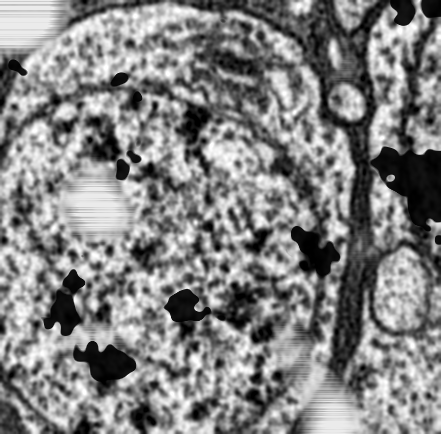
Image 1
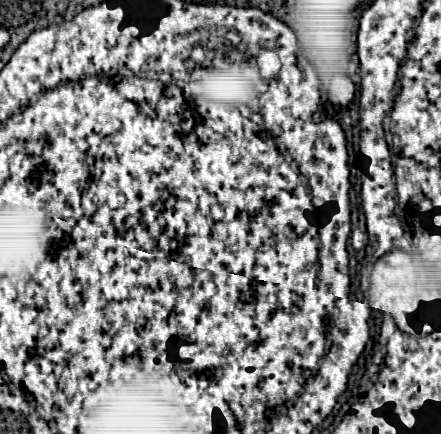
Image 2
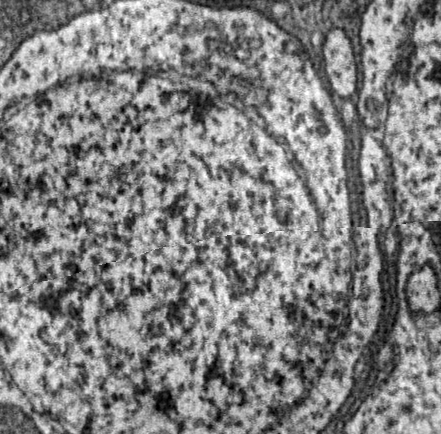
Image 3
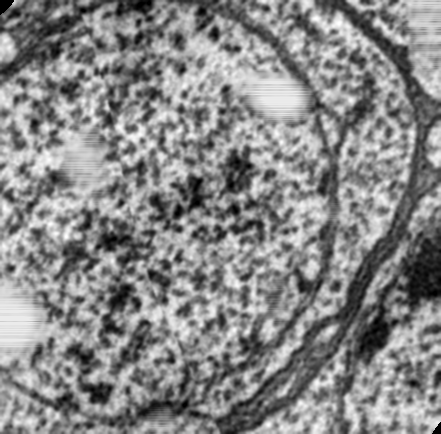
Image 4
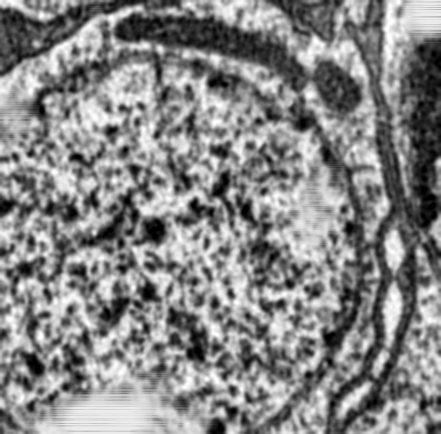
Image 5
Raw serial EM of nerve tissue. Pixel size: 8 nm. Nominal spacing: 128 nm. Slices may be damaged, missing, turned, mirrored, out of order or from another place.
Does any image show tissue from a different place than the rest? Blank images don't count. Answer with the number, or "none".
none

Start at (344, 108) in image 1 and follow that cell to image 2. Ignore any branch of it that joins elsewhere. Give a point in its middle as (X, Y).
(342, 89)

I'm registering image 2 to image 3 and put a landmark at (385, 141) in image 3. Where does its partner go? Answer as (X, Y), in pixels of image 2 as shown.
(389, 135)

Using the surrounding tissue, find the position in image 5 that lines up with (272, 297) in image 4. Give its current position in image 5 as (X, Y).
(326, 244)

